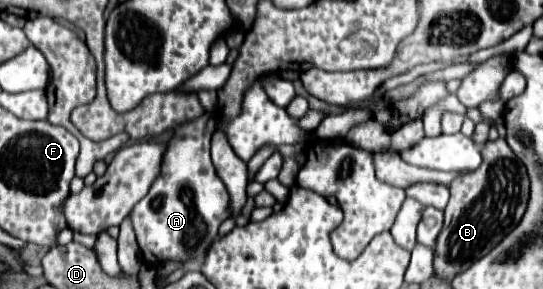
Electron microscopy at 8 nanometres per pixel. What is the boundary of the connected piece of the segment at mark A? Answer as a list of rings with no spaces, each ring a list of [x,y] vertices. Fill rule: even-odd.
[[[212,113],[202,115],[200,119],[186,123],[180,127],[182,135],[174,137],[170,141],[170,147],[166,149],[166,157],[162,161],[162,173],[158,181],[150,187],[148,195],[134,205],[130,213],[130,221],[140,245],[142,261],[148,265],[160,265],[164,261],[184,261],[186,265],[192,265],[196,261],[202,261],[208,247],[218,237],[218,227],[222,221],[228,219],[228,191],[220,177],[216,175],[216,169],[210,161],[210,139],[212,129],[216,129],[216,119]]]

